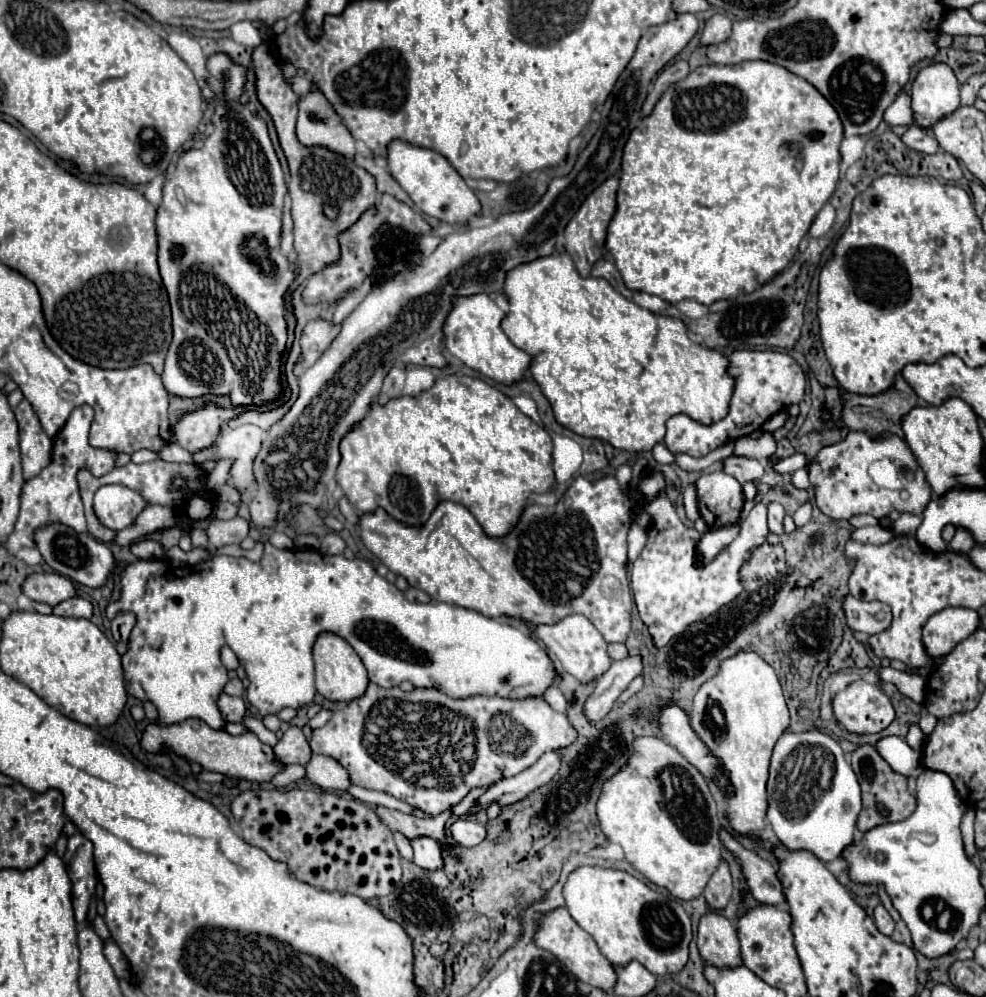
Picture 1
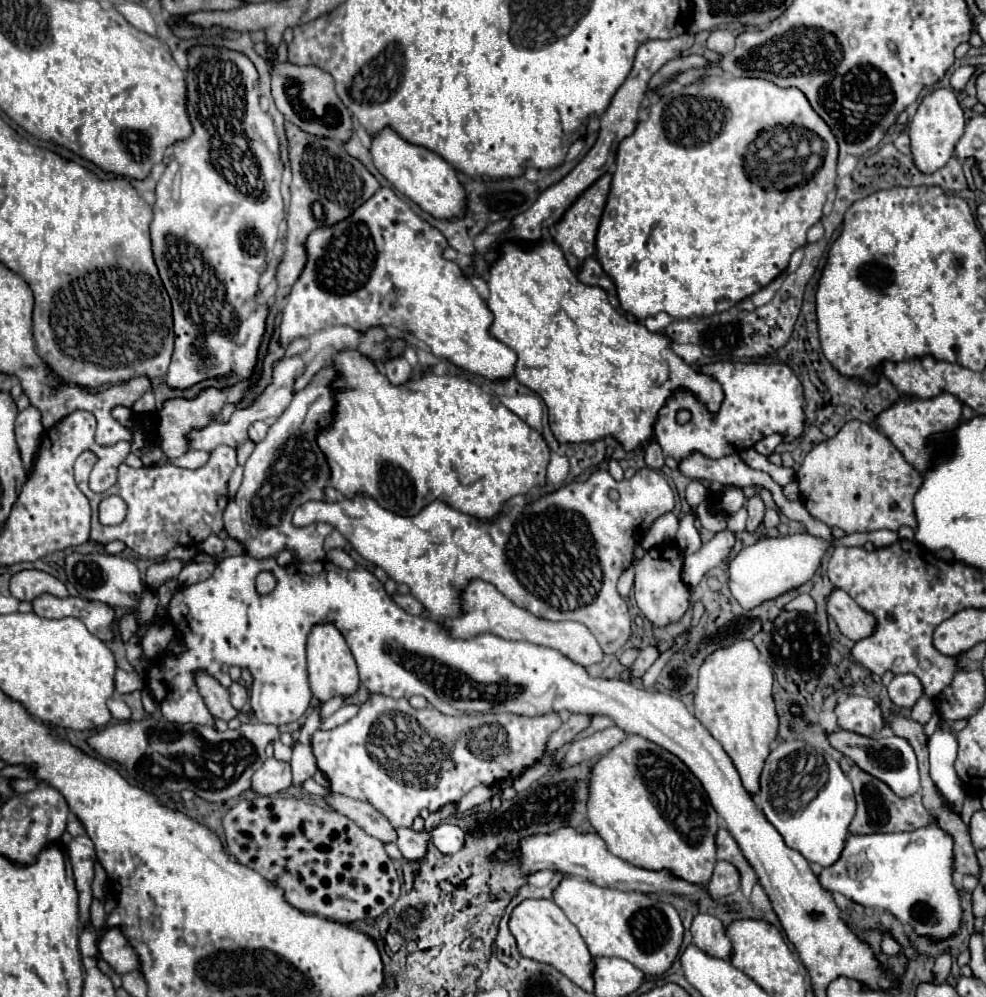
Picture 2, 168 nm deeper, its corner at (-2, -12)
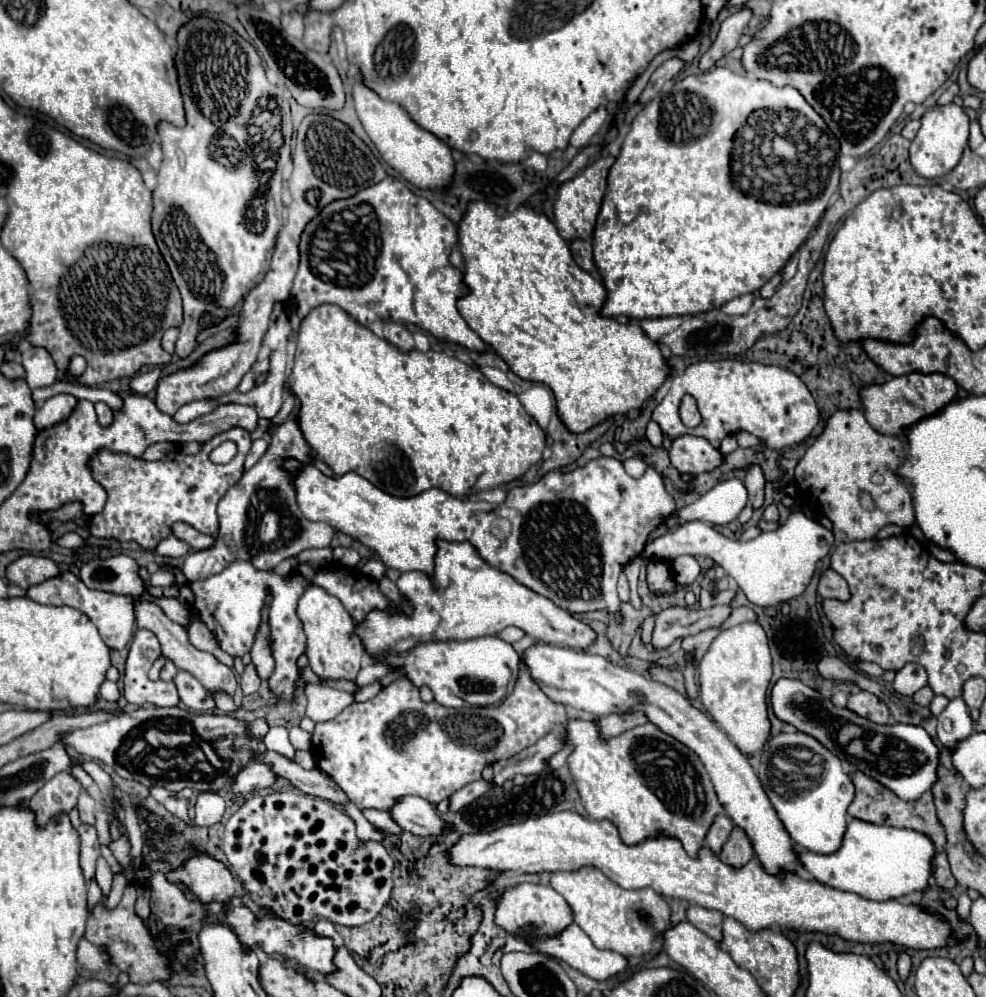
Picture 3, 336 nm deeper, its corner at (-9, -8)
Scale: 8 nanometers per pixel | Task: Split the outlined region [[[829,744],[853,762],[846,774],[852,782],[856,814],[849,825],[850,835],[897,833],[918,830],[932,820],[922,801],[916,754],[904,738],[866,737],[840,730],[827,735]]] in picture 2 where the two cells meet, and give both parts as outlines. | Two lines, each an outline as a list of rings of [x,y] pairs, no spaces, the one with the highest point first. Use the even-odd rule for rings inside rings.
[[[840,730],[840,732],[827,735],[826,740],[829,740],[829,744],[835,750],[839,750],[839,756],[846,756],[861,770],[865,770],[871,776],[885,782],[900,798],[907,798],[912,794],[921,792],[916,754],[904,738],[898,738],[898,736],[866,737],[854,732]]]
[[[854,763],[846,775],[852,782],[856,799],[856,814],[849,825],[850,835],[909,832],[923,828],[931,822],[932,816],[923,804],[921,792],[900,798],[885,782],[861,770]]]

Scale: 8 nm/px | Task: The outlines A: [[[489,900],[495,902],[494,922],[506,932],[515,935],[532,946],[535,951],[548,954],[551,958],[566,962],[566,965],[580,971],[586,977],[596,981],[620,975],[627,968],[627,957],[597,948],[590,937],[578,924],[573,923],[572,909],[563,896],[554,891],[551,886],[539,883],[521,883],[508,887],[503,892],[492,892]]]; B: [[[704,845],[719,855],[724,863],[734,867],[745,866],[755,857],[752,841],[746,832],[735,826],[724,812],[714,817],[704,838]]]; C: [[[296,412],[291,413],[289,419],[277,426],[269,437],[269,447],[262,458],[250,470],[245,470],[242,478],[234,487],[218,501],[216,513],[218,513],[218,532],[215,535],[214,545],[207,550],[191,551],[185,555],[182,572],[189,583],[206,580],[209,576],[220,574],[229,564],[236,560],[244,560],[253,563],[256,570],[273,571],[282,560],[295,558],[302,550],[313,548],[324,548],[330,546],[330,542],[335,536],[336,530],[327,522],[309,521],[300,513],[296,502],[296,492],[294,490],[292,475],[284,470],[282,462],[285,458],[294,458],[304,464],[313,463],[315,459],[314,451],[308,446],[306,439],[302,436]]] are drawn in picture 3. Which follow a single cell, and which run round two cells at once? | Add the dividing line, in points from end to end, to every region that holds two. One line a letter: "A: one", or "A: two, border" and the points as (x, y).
A: two, border (572, 923), (548, 936), (538, 935), (527, 923), (522, 928), (524, 933), (520, 938)
B: two, border (734, 825), (725, 842), (720, 847), (719, 854)
C: one

